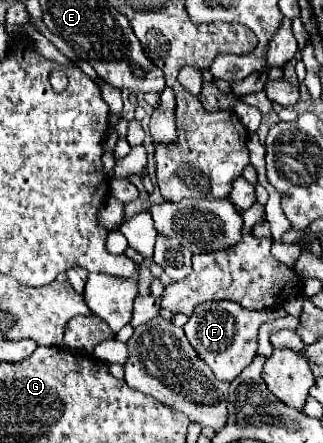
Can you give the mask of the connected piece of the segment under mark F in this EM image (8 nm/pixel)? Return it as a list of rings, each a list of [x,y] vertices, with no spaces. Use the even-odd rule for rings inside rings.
[[[206,301],[196,305],[192,317],[184,325],[186,337],[196,349],[198,357],[214,371],[216,379],[234,381],[240,375],[240,369],[246,369],[256,357],[258,349],[258,329],[264,321],[285,317],[287,312],[283,307],[270,308],[266,311],[250,311],[234,301]]]

